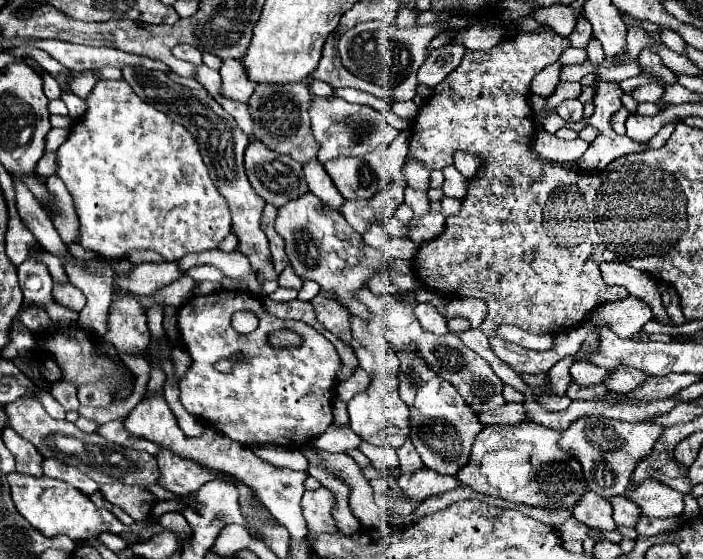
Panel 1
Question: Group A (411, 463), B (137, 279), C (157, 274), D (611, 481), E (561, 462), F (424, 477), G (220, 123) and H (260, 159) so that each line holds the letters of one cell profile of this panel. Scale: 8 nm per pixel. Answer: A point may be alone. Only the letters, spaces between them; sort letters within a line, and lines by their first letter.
A
B C
D
E
F
G
H

